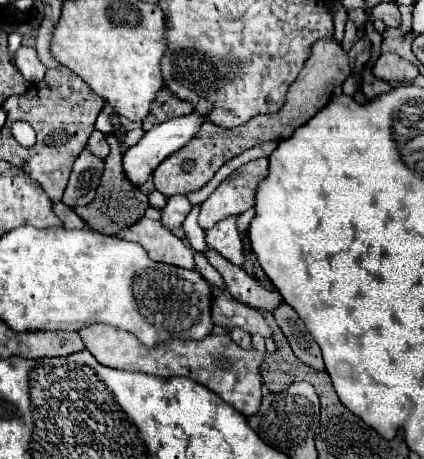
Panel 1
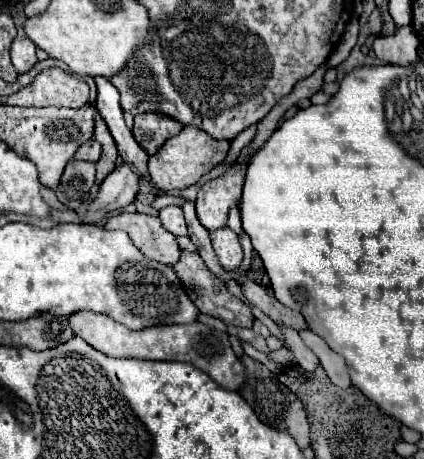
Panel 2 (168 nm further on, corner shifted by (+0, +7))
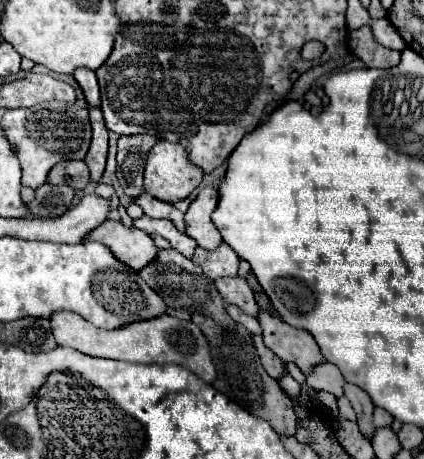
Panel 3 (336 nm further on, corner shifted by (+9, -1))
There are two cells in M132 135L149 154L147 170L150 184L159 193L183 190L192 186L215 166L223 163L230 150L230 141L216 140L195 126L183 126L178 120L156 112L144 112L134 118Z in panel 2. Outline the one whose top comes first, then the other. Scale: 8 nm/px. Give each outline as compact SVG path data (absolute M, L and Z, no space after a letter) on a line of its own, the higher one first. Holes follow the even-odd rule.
M149 111L136 115L133 126L134 139L149 155L156 154L164 141L179 134L183 127L172 116Z
M183 126L179 134L164 141L156 154L149 155L147 170L151 178L150 184L159 193L188 188L223 163L229 150L230 141L216 140L195 126Z

